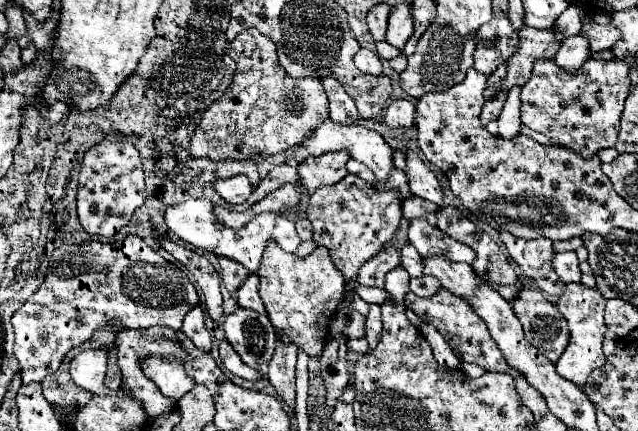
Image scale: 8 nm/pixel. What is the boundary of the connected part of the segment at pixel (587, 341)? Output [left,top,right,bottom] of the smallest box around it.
[556,283,606,389]

